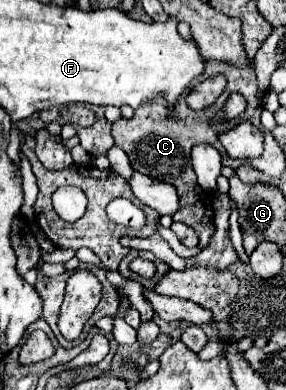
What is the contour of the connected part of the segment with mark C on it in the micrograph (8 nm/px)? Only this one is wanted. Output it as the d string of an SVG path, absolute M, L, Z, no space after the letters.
M185 97L179 99L175 113L167 111L163 101L151 101L151 105L141 105L131 119L119 119L113 123L113 139L131 161L131 167L139 173L145 173L157 181L171 183L179 193L179 211L173 215L173 221L181 221L195 229L199 235L199 249L209 245L209 239L215 233L213 223L213 195L199 189L195 181L195 173L191 169L191 147L197 143L211 143L217 149L223 149L219 143L219 135L209 125L209 111L201 113L203 117L195 119L195 111L185 105Z

